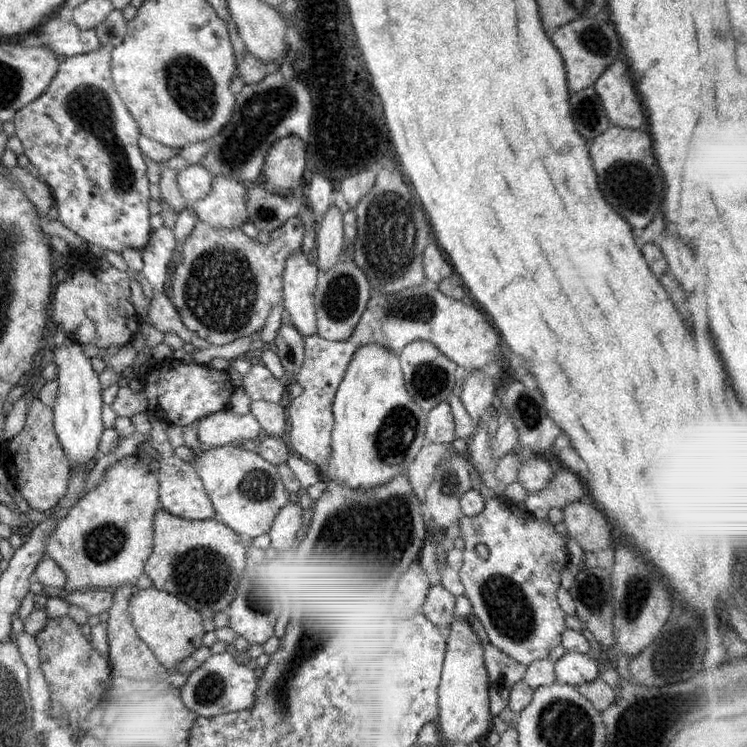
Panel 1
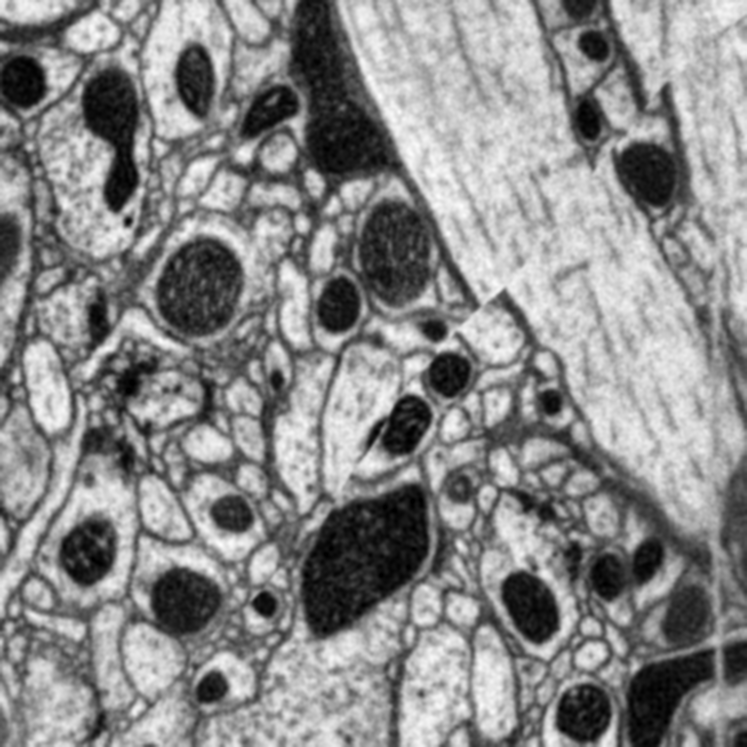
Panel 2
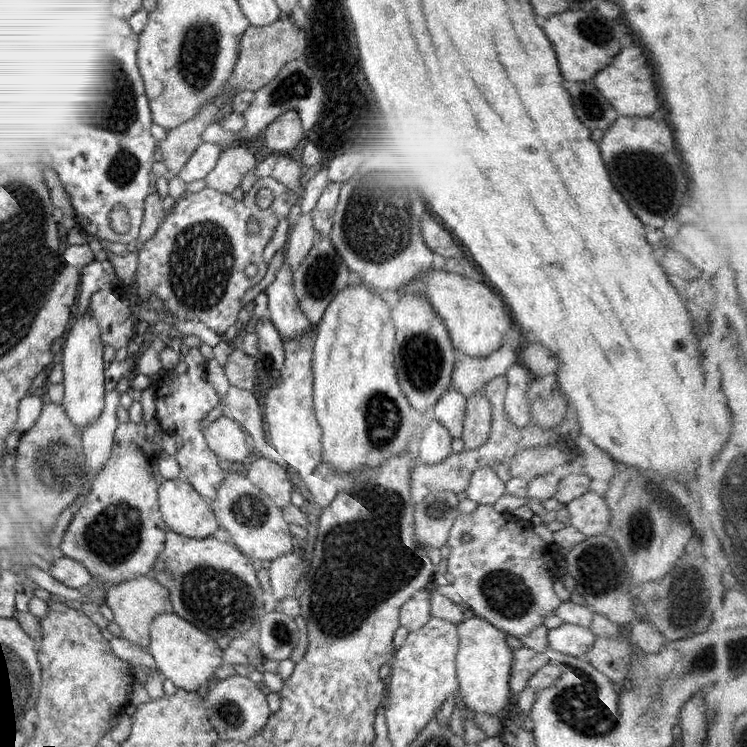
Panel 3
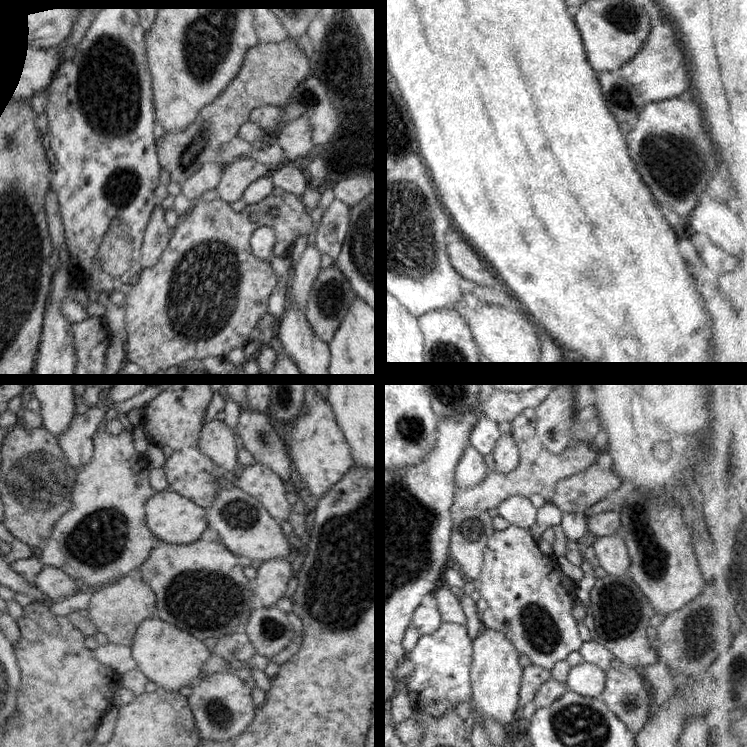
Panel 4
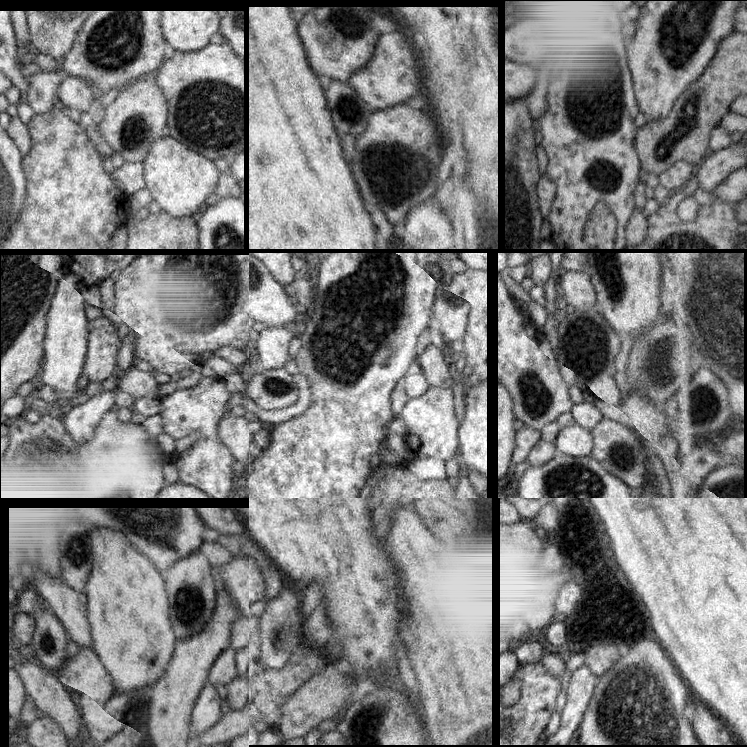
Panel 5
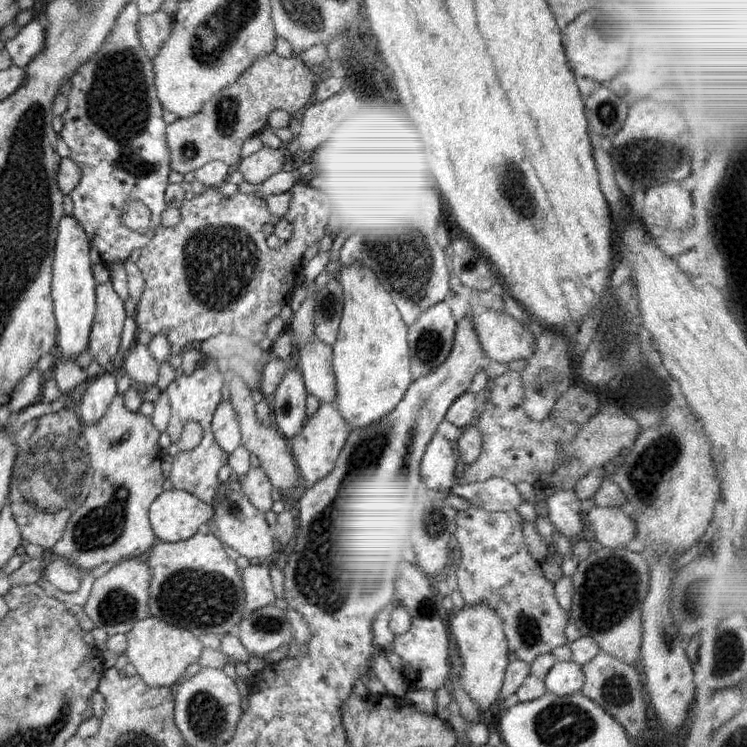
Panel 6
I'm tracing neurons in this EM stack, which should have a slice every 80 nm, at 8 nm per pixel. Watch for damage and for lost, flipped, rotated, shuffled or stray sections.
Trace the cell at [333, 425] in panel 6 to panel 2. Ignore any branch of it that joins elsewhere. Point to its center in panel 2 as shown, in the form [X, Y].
[296, 453]

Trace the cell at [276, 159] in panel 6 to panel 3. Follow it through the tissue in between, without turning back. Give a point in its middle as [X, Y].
[236, 162]

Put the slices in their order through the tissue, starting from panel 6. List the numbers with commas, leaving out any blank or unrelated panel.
6, 5, 4, 3, 2, 1

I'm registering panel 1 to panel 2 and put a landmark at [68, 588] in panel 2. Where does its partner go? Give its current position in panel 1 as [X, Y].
[85, 568]

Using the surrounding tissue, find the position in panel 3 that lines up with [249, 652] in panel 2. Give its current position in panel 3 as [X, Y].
[261, 677]

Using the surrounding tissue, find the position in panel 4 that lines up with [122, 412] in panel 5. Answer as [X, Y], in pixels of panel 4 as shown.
[114, 420]

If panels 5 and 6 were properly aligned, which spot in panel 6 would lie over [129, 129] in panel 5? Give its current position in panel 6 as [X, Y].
[109, 606]

